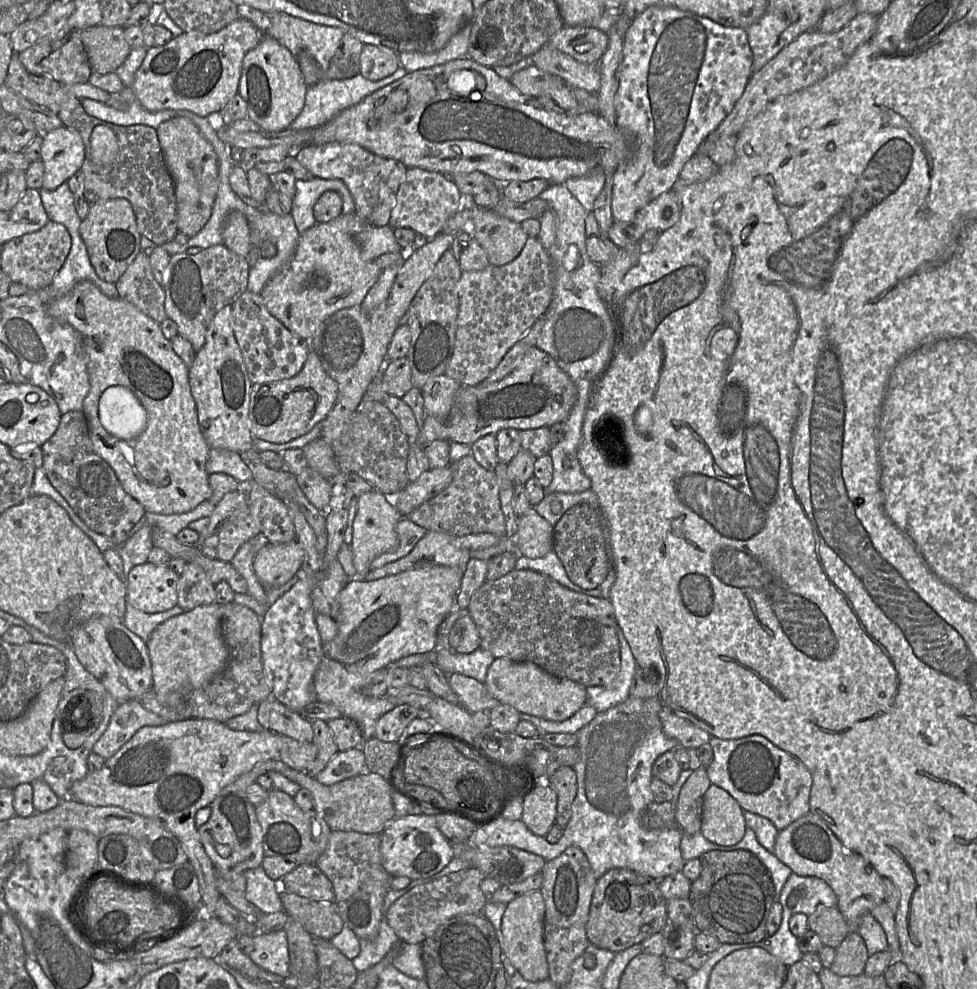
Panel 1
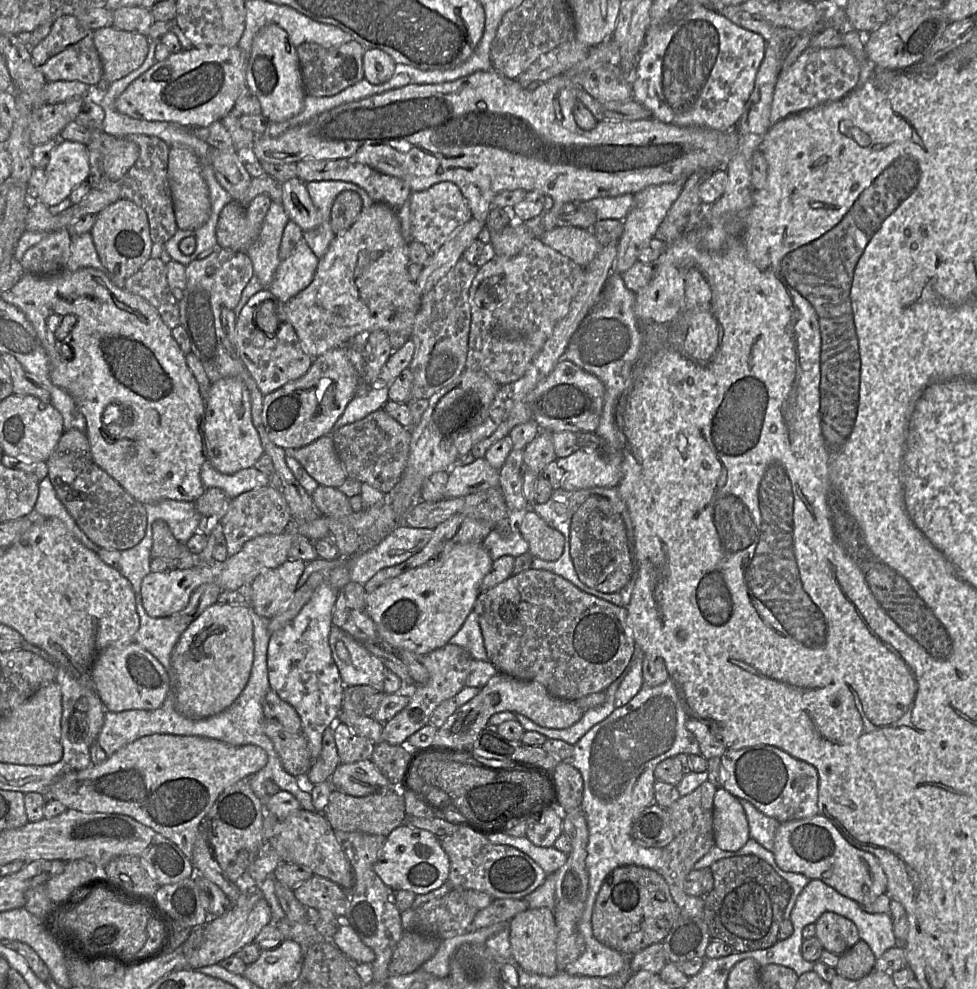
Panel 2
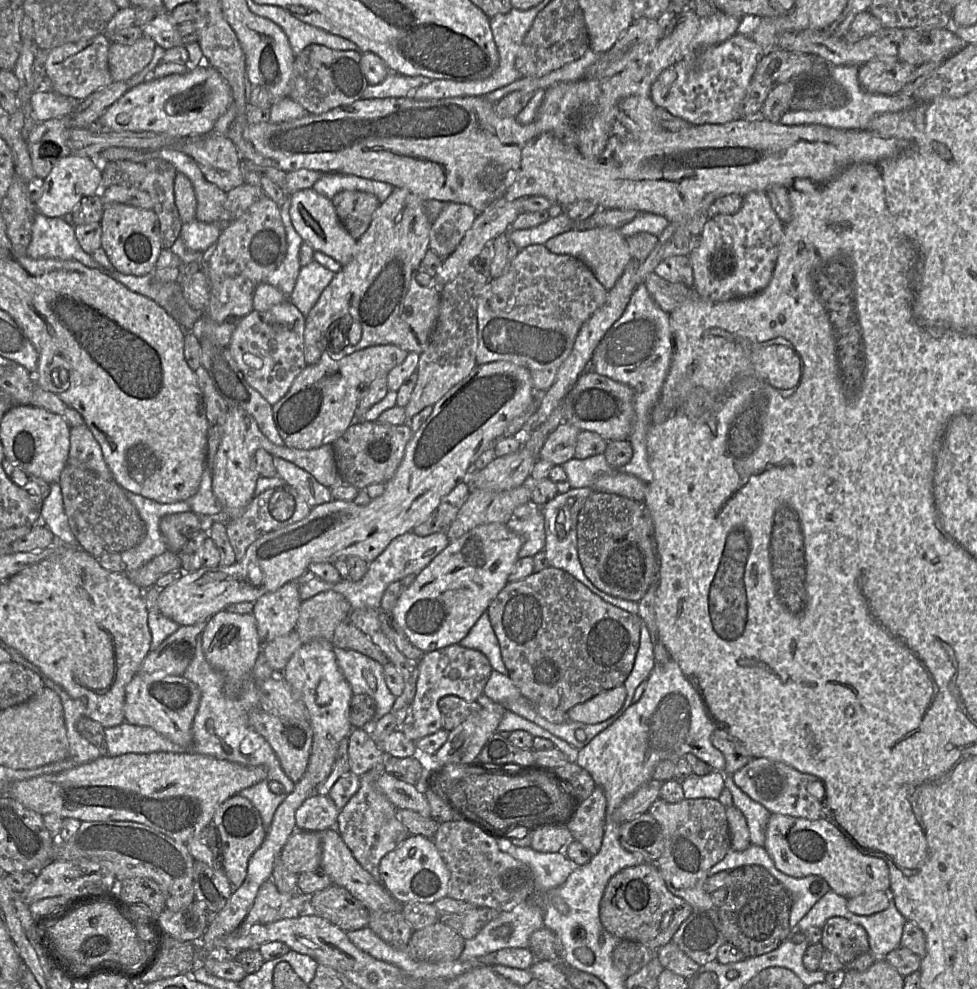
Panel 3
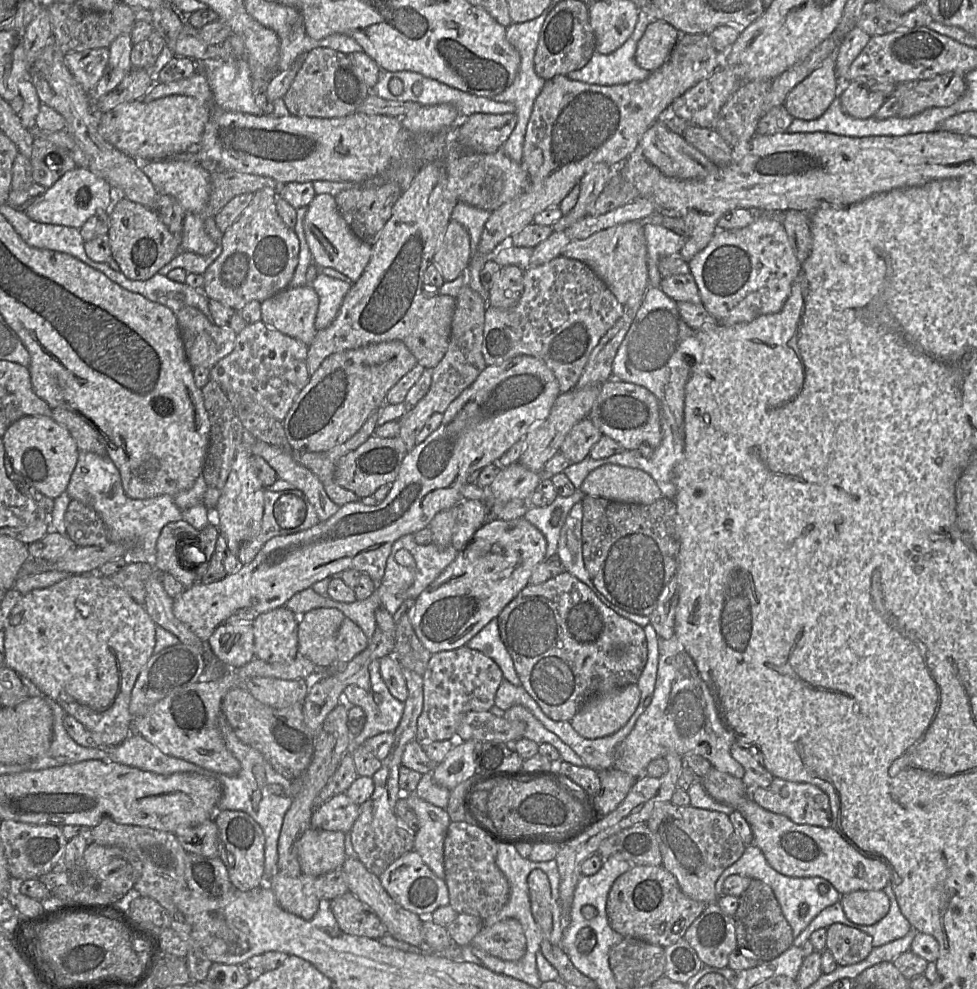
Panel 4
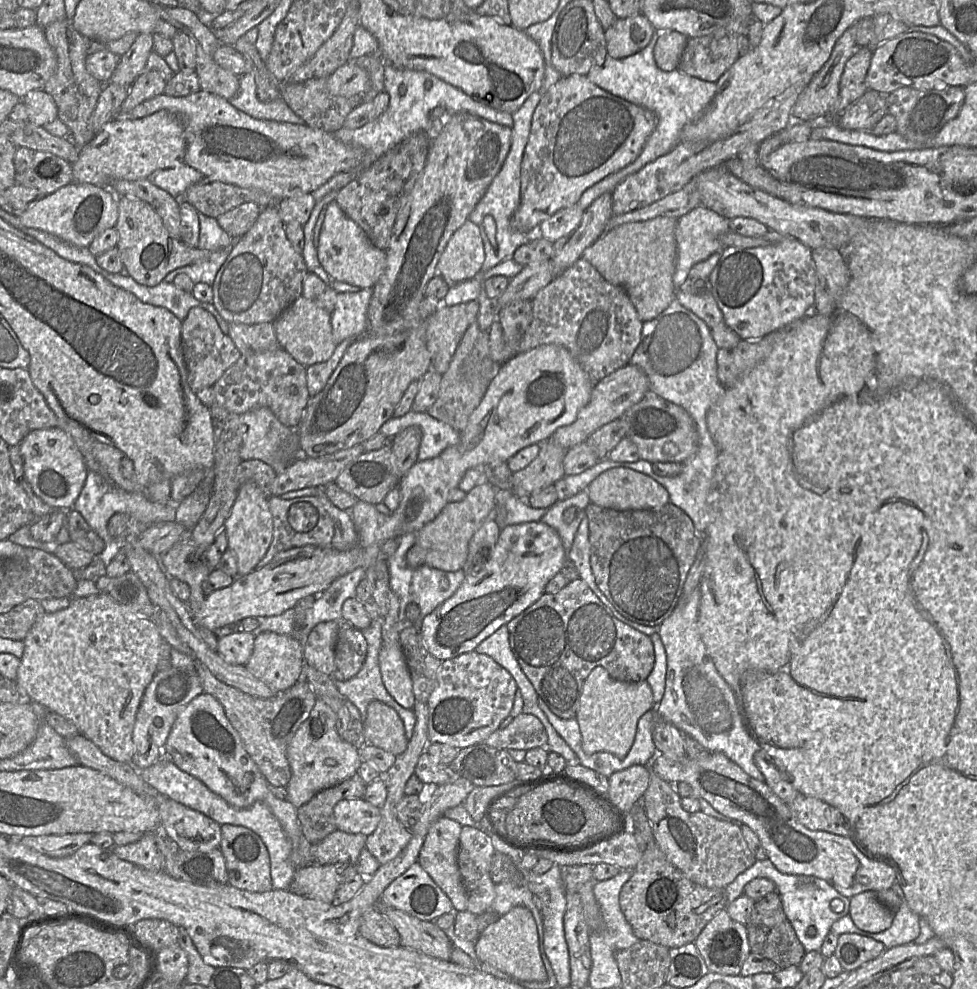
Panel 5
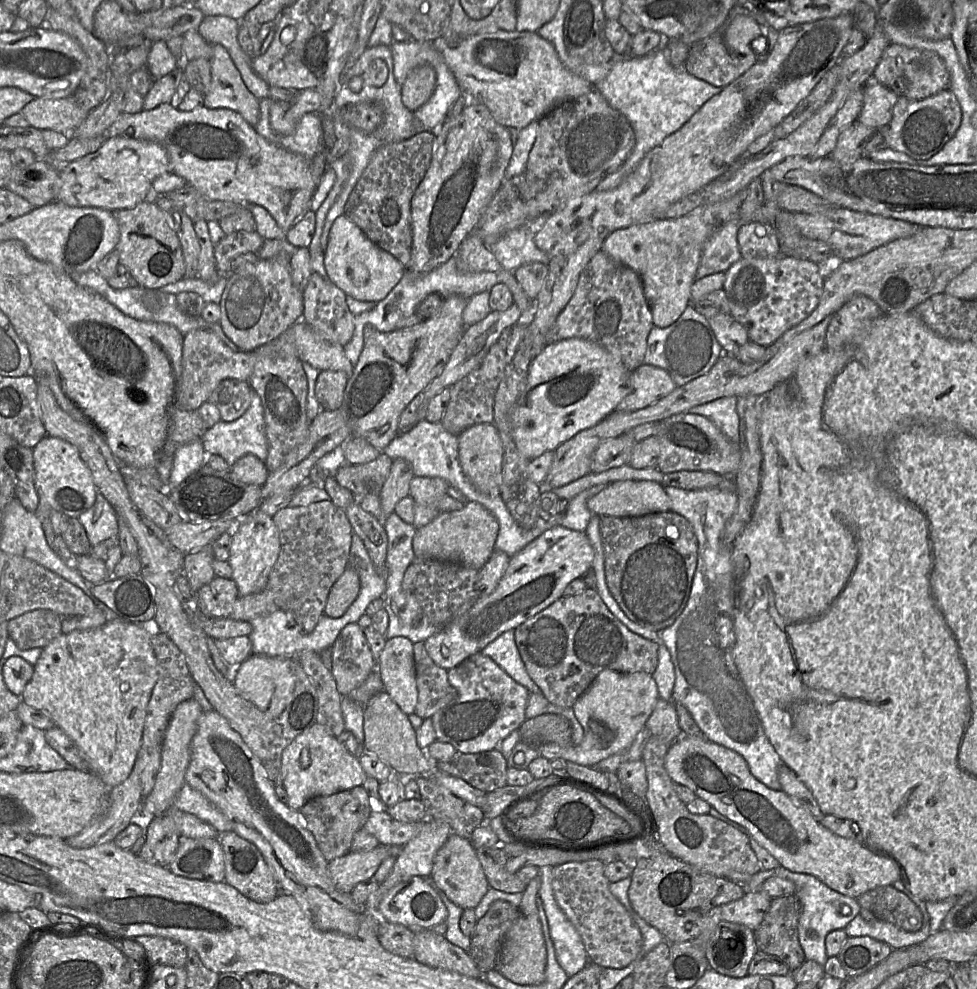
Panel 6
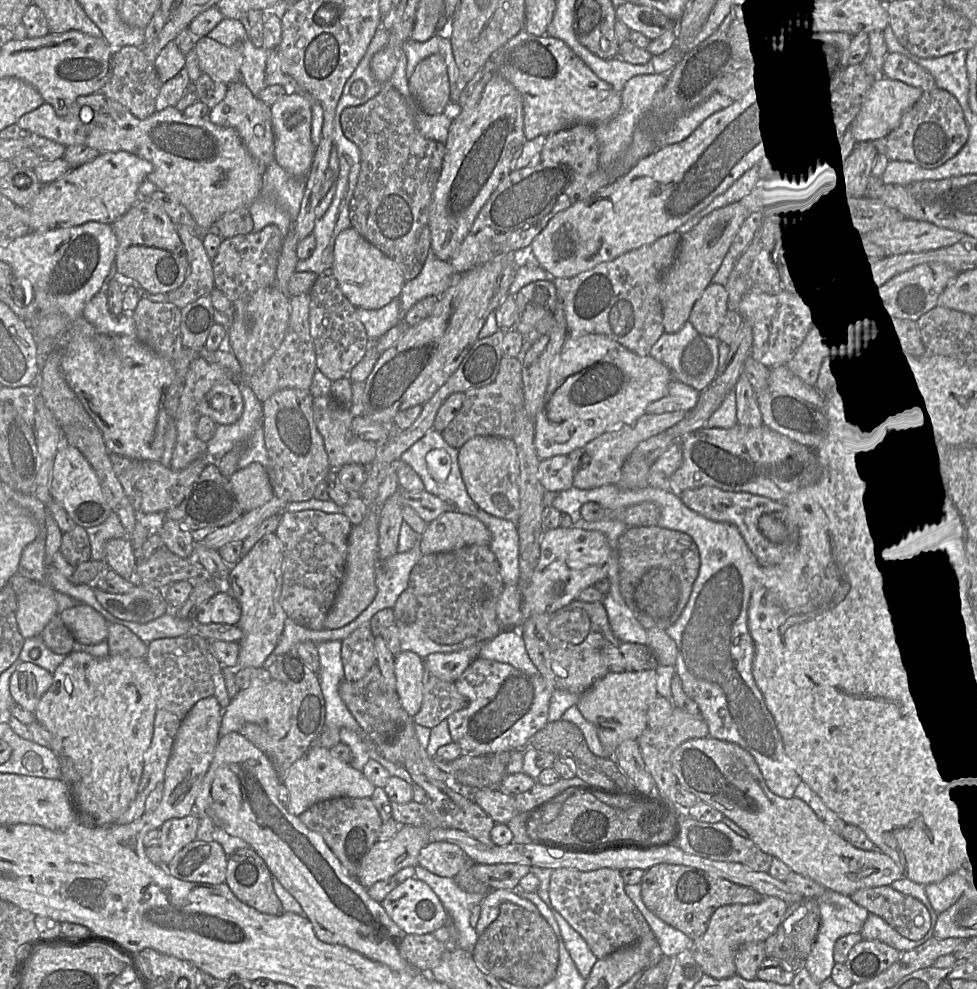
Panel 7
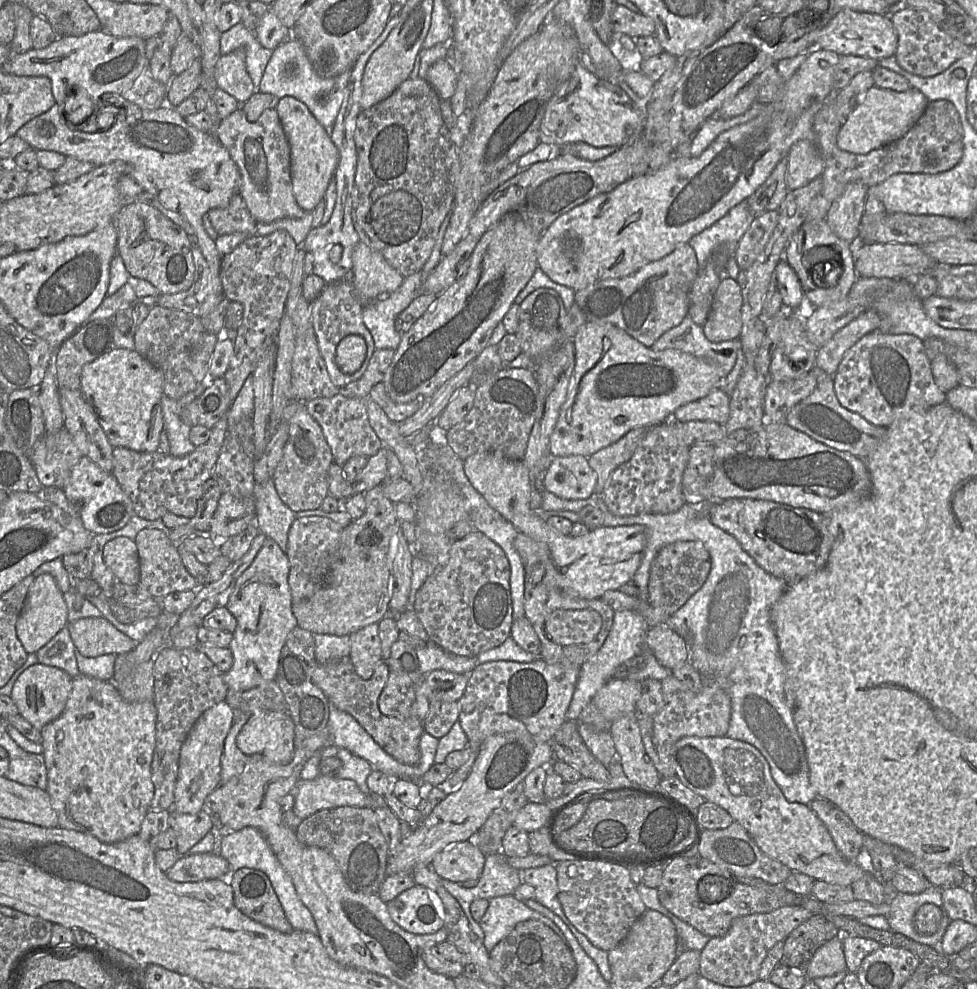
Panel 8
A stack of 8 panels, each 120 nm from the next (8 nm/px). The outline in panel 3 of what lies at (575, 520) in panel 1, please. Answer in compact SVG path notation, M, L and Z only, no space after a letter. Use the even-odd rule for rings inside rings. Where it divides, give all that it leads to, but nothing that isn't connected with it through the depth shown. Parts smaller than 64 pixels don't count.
M593 491L577 516L577 553L585 576L602 592L639 602L659 577L652 516L643 501Z

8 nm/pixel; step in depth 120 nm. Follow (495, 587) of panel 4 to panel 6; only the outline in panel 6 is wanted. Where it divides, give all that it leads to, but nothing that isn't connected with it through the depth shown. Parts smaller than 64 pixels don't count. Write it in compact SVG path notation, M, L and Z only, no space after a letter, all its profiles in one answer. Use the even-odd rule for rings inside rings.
M560 525L546 529L510 557L508 567L493 592L480 594L467 611L454 617L446 627L423 642L429 656L437 666L449 670L469 656L481 652L502 633L514 630L564 597L565 587L592 569L594 555L594 548L585 532Z

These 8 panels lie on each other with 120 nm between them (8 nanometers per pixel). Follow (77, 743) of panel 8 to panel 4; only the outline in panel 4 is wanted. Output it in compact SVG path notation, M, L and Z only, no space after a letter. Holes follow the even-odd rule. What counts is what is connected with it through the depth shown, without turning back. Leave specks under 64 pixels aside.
M100 573L72 574L60 582L23 595L4 629L4 666L30 680L89 730L98 748L122 743L131 733L129 711L135 682L154 654L156 623L144 606Z

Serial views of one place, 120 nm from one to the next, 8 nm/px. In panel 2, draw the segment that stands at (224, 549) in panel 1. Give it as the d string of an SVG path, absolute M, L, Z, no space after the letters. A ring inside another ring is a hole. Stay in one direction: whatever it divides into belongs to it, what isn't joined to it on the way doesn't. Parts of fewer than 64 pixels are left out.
M271 485L238 495L230 501L226 512L220 517L228 556L237 554L247 541L255 537L283 532L291 521L292 515L285 498Z

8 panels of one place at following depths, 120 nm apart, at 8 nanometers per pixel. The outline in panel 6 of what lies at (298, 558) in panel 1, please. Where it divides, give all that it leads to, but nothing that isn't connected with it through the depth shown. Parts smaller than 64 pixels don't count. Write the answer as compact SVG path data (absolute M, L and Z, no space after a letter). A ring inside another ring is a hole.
M251 654L234 668L233 684L236 690L269 718L277 718L286 708L294 689L292 657L269 657Z

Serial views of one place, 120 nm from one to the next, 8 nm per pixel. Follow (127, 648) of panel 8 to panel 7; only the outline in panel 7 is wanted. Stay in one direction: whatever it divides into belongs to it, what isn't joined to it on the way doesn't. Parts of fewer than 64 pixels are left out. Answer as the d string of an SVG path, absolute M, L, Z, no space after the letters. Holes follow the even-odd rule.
M80 604L66 609L60 617L80 643L95 645L107 641L109 622L93 607Z

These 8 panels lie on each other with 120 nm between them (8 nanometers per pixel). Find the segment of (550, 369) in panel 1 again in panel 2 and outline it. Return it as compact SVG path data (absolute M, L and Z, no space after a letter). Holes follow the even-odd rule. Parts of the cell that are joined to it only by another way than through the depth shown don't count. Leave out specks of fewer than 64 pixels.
M559 361L553 370L525 396L523 400L515 404L505 419L491 436L476 443L471 449L474 459L484 458L487 450L498 440L507 436L511 429L521 423L533 420L540 427L541 431L571 431L571 432L590 432L595 433L602 415L604 407L605 388L603 383L594 375L584 371L577 365L569 361Z

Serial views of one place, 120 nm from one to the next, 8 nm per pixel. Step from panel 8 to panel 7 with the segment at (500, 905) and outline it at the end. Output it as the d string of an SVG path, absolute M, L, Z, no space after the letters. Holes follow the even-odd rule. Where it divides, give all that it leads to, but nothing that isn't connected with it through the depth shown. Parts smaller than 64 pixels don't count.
M493 889L490 890L481 901L481 914L478 923L475 927L478 935L483 933L486 928L498 917L499 908L503 902L511 902L522 908L539 913L538 909L529 900L516 895L510 890L506 889Z

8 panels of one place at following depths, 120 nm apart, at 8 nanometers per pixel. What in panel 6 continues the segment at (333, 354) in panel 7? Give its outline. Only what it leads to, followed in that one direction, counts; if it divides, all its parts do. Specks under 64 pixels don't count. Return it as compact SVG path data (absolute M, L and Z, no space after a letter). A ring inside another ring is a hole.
M314 271L303 290L302 319L323 339L341 346L354 333L354 314L347 306L346 294Z

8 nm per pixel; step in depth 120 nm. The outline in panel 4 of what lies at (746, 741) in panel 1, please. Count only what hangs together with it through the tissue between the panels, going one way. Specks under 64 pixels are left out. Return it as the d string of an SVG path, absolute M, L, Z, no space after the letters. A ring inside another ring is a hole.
M774 777L769 787L748 787L746 788L746 793L750 799L755 801L762 808L774 813L783 814L797 824L833 828L829 796L814 784L792 782Z

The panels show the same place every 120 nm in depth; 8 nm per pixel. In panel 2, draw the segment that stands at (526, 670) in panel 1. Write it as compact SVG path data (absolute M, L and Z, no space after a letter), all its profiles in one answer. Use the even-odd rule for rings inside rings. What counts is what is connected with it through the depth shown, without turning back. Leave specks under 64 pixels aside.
M498 672L483 688L479 689L476 696L459 706L445 723L437 728L433 750L445 754L470 751L480 732L489 725L490 717L506 711L520 713L541 727L549 729L569 728L579 721L584 714L584 711L575 701L552 696L538 682L519 680Z

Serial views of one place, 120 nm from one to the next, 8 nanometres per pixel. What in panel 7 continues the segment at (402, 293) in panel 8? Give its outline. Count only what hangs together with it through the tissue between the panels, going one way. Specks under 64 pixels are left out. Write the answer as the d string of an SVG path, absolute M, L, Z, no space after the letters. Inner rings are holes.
M399 297L379 309L356 308L368 338L377 340L392 327L404 320L400 310Z

